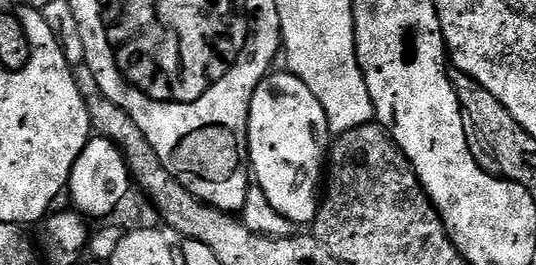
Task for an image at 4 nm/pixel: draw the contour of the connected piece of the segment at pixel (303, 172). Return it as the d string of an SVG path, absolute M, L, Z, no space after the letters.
M292 72L277 73L269 74L261 81L251 99L248 118L249 166L257 186L266 193L270 205L288 220L297 223L297 226L304 227L304 224L313 224L316 219L320 191L318 185L320 183L321 186L322 183L332 134L318 97L314 96L314 93L311 93L301 79Z

